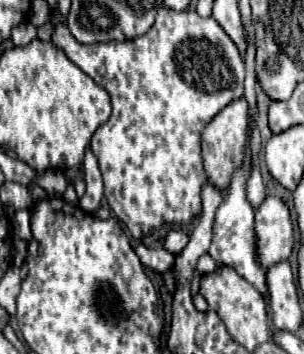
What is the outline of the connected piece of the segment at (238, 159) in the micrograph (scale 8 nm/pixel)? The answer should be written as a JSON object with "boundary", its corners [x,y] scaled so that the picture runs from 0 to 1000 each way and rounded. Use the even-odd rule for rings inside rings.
{"boundary":[[[776,280],[737,302],[671,364],[664,376],[664,444],[671,477],[697,523],[724,540],[743,540],[763,506],[763,489],[796,466],[809,432],[809,376],[816,376],[816,291],[809,280]]]}

